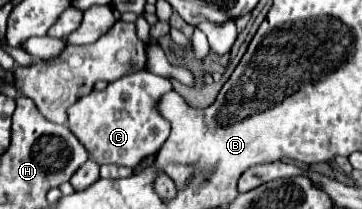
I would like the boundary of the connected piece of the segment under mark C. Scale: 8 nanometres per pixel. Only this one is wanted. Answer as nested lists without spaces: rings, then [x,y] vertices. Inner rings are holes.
[[[148,69],[134,71],[132,75],[124,75],[118,81],[110,83],[104,91],[92,91],[84,99],[78,99],[78,103],[74,103],[68,109],[68,127],[98,165],[112,163],[112,165],[124,165],[130,169],[138,169],[146,157],[156,155],[160,151],[160,147],[170,135],[170,123],[158,111],[158,101],[168,91],[172,91],[172,83],[168,77],[154,75]]]

